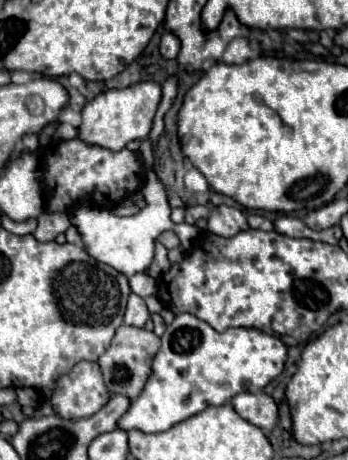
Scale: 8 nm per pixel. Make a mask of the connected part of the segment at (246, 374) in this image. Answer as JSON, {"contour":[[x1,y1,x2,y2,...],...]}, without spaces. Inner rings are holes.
{"contour":[[178,314,162,336,162,346,152,362,152,374,128,412,118,422,124,432,164,432,174,424,202,412,208,406,222,406,238,392,260,392,272,382,286,362,286,344,256,328,228,328,216,332,192,314]]}

